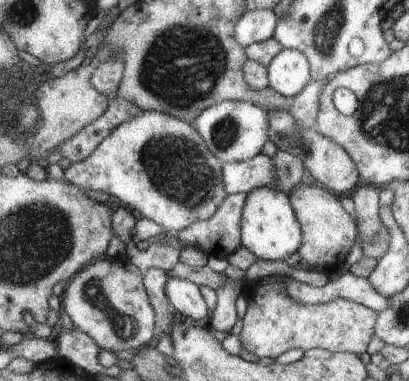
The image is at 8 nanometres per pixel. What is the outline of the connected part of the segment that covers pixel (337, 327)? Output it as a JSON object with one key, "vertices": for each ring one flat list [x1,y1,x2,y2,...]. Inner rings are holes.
{"vertices":[[274,274,262,280,263,282,255,290,250,291,252,287,249,286,244,289,248,306,243,318,242,331,238,337,248,353,254,353,260,358,266,357,268,359,270,357,270,359,275,360,282,353,286,353,286,351,295,347,300,347,304,351,318,348,331,352,350,352,357,356,366,352,367,345,370,343,372,335,375,334,379,312,344,298,316,305,301,304,287,294,287,283,283,280,283,277,284,279,292,279,292,277]]}

